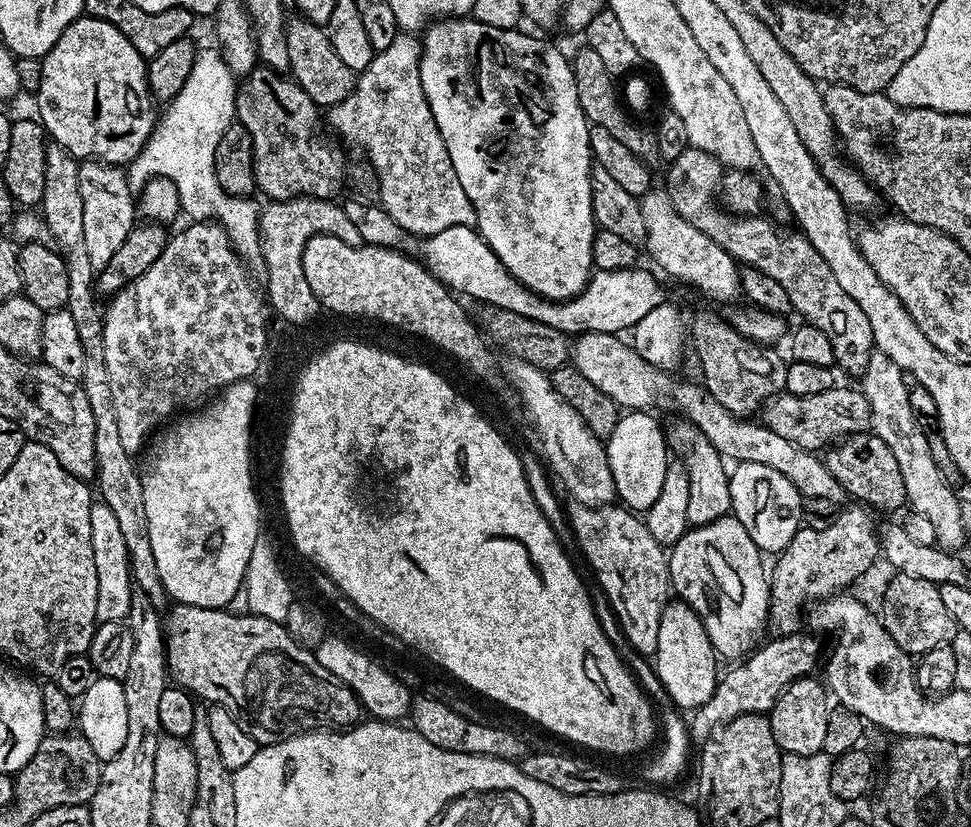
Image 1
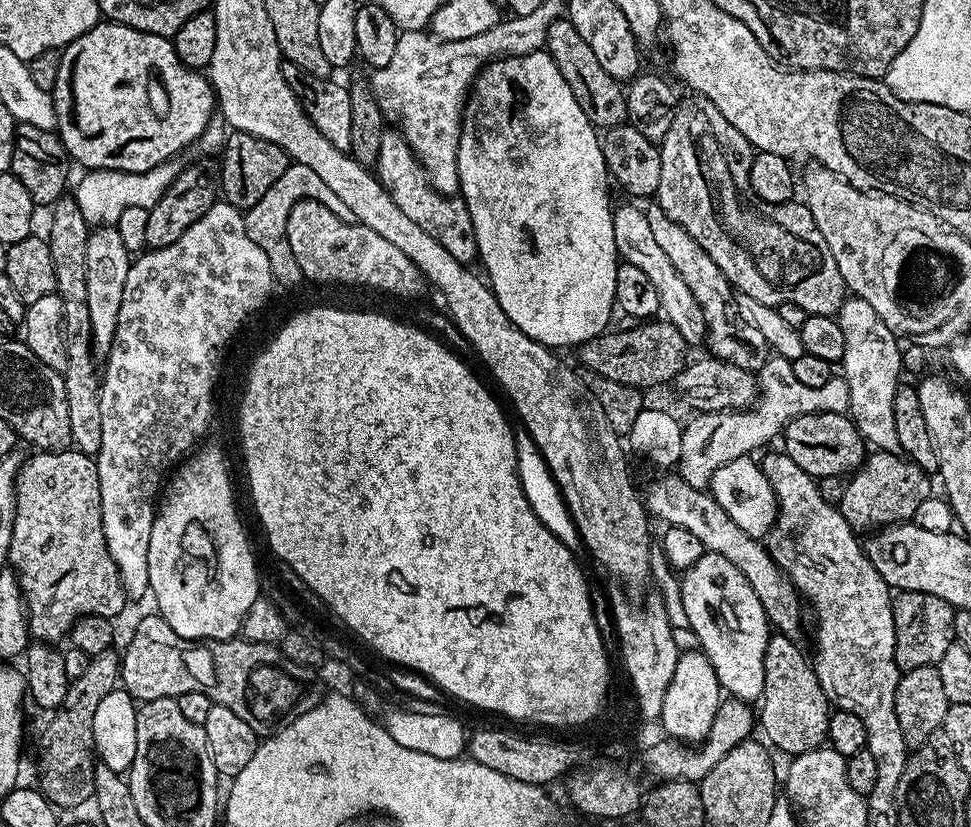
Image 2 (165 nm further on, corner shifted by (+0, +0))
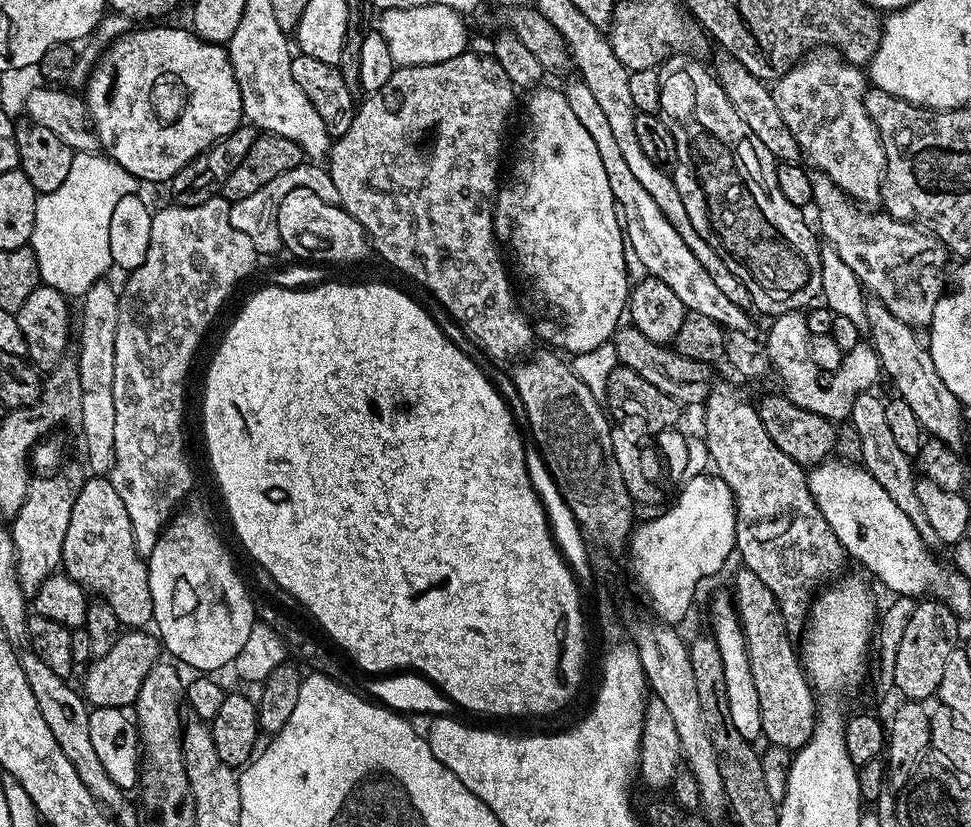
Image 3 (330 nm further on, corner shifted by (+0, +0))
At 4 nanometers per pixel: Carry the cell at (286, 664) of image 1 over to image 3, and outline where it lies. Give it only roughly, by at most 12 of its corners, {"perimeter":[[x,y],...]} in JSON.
{"perimeter":[[148,630],[125,631],[87,665],[92,708],[135,705],[162,656]]}

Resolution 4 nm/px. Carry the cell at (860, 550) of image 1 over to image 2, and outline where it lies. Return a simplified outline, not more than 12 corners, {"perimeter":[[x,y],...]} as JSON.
{"perimeter":[[873,451],[838,505],[851,528],[913,519],[933,477]]}

